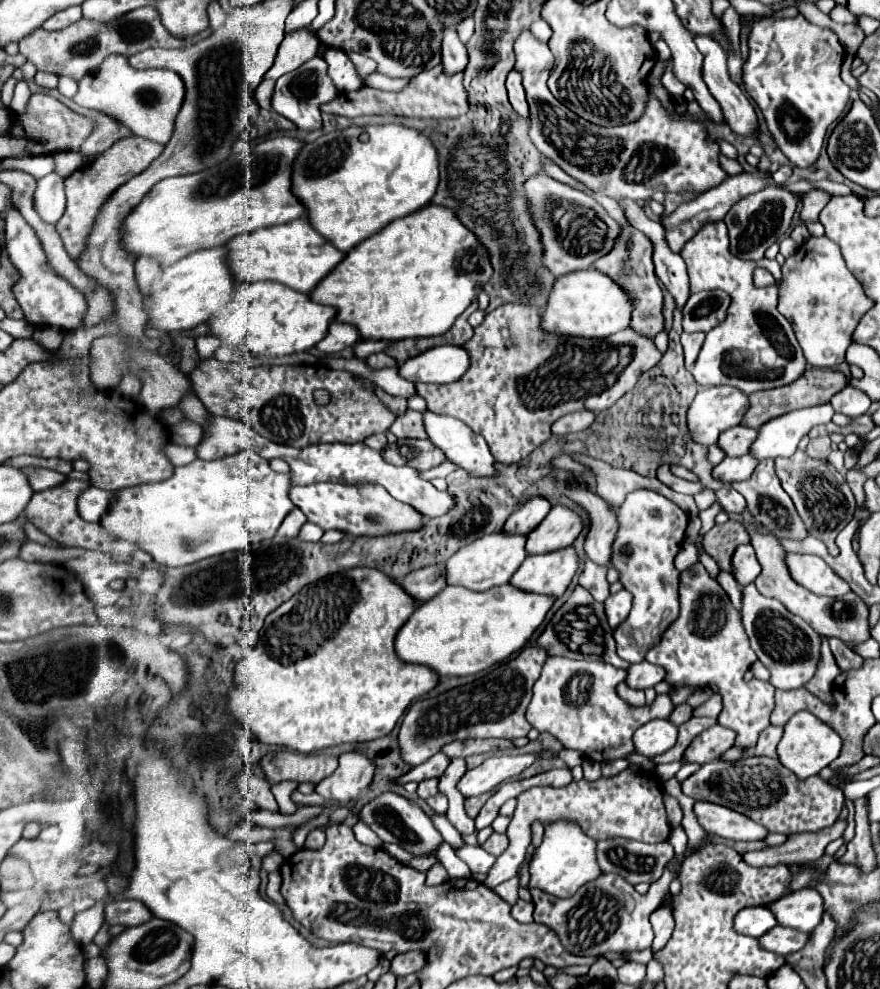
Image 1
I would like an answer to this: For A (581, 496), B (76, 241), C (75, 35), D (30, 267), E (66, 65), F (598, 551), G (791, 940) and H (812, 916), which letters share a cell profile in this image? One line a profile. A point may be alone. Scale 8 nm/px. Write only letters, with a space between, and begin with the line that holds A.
A F
B
C E
D
G
H

